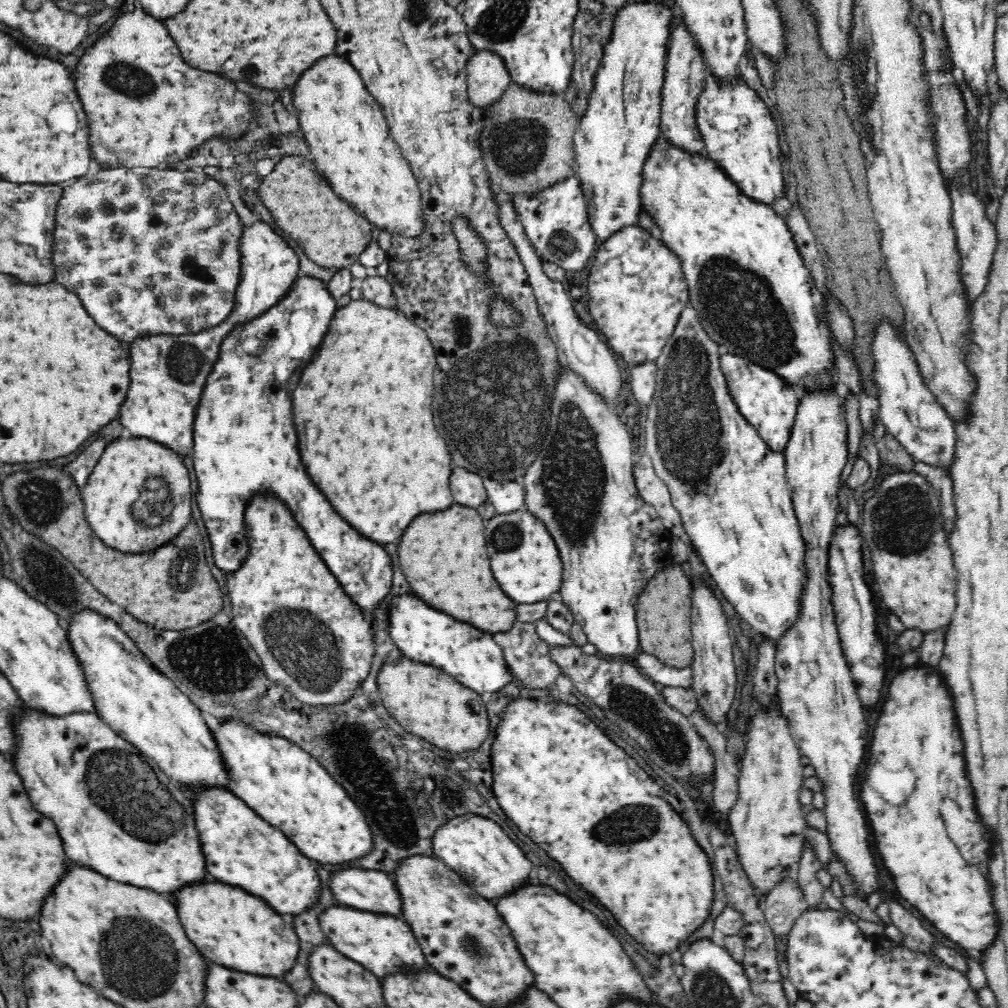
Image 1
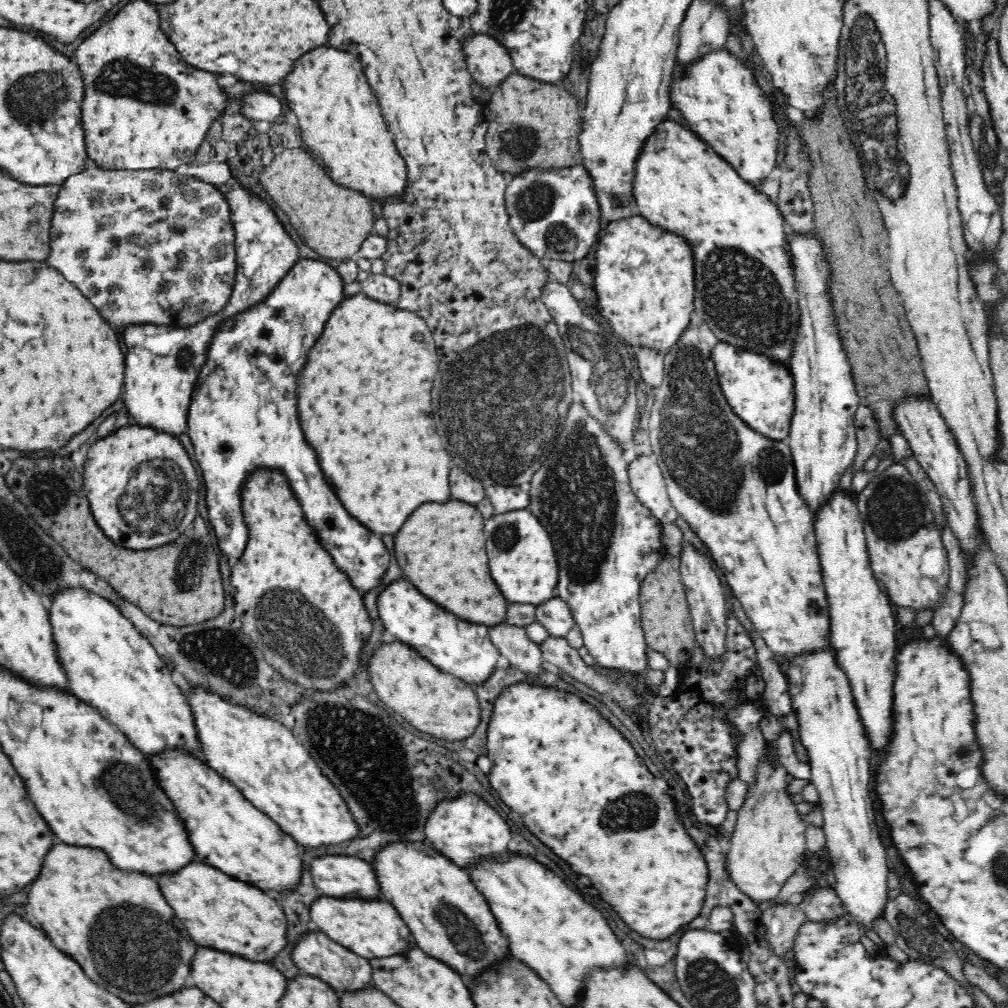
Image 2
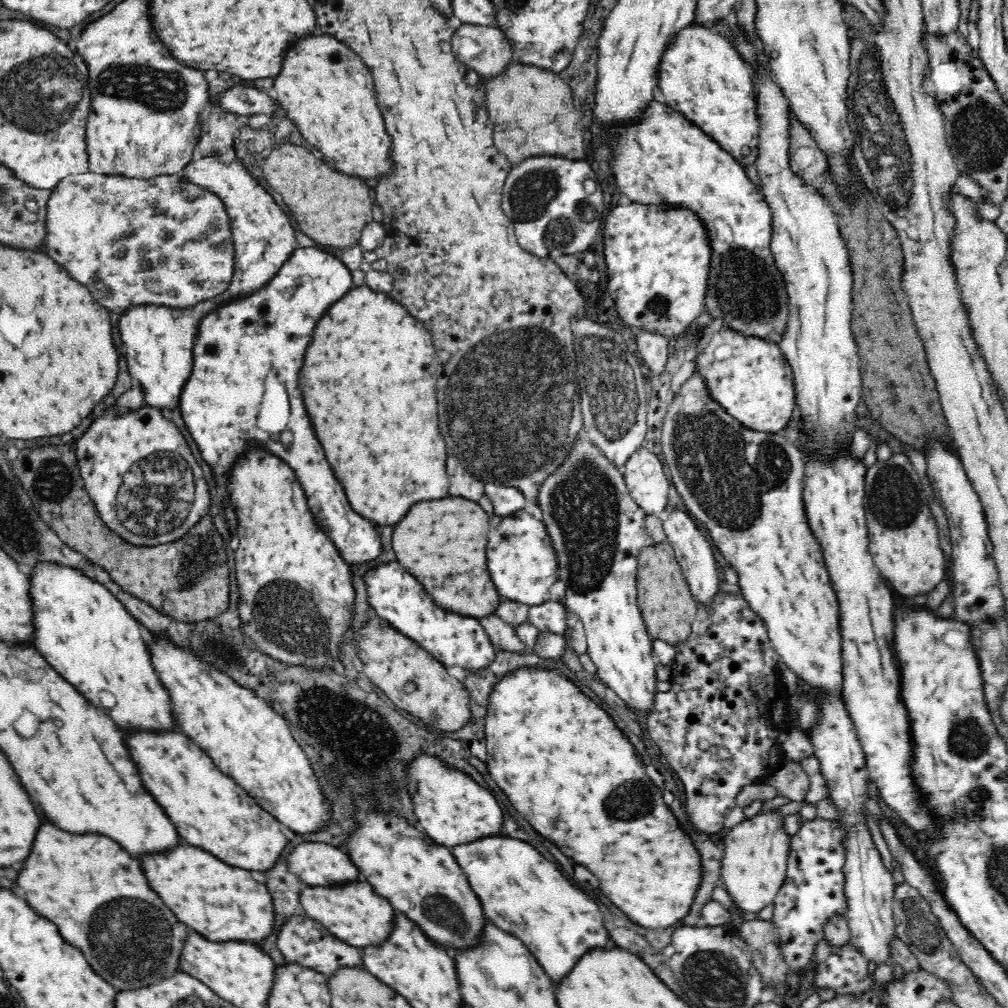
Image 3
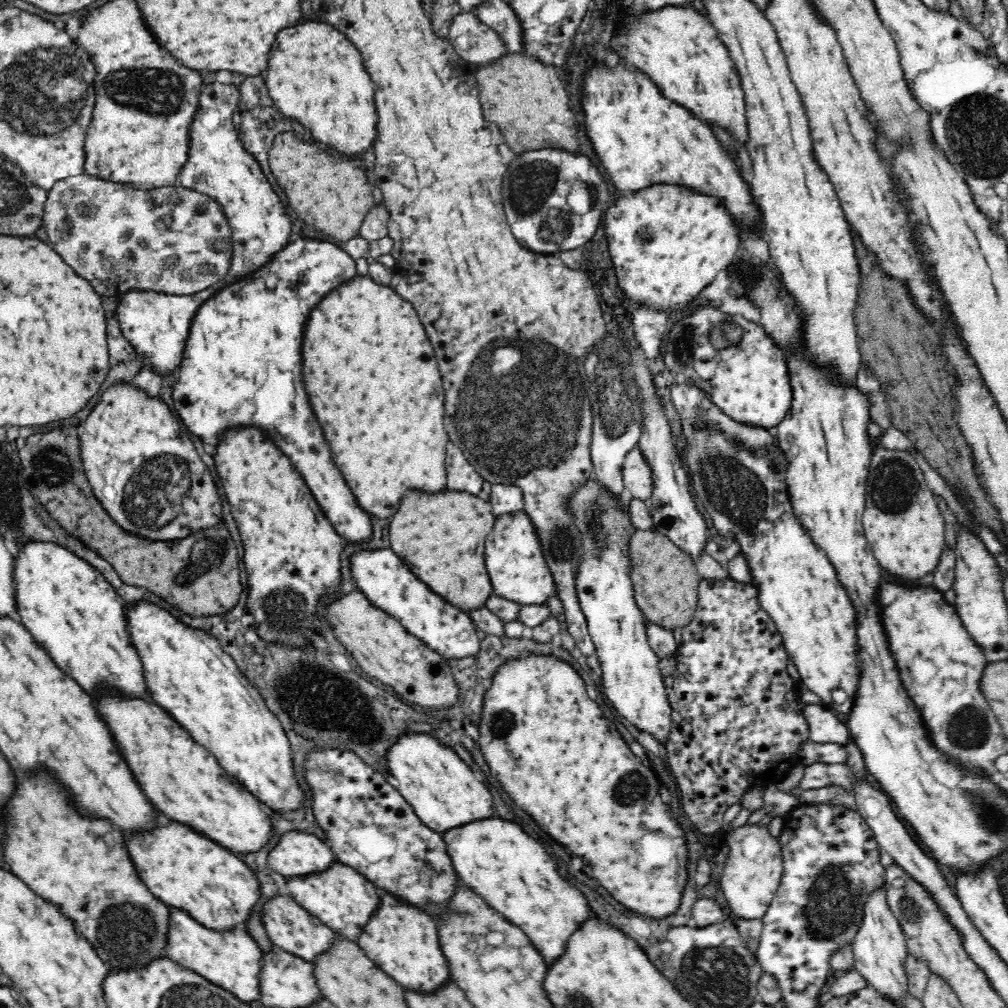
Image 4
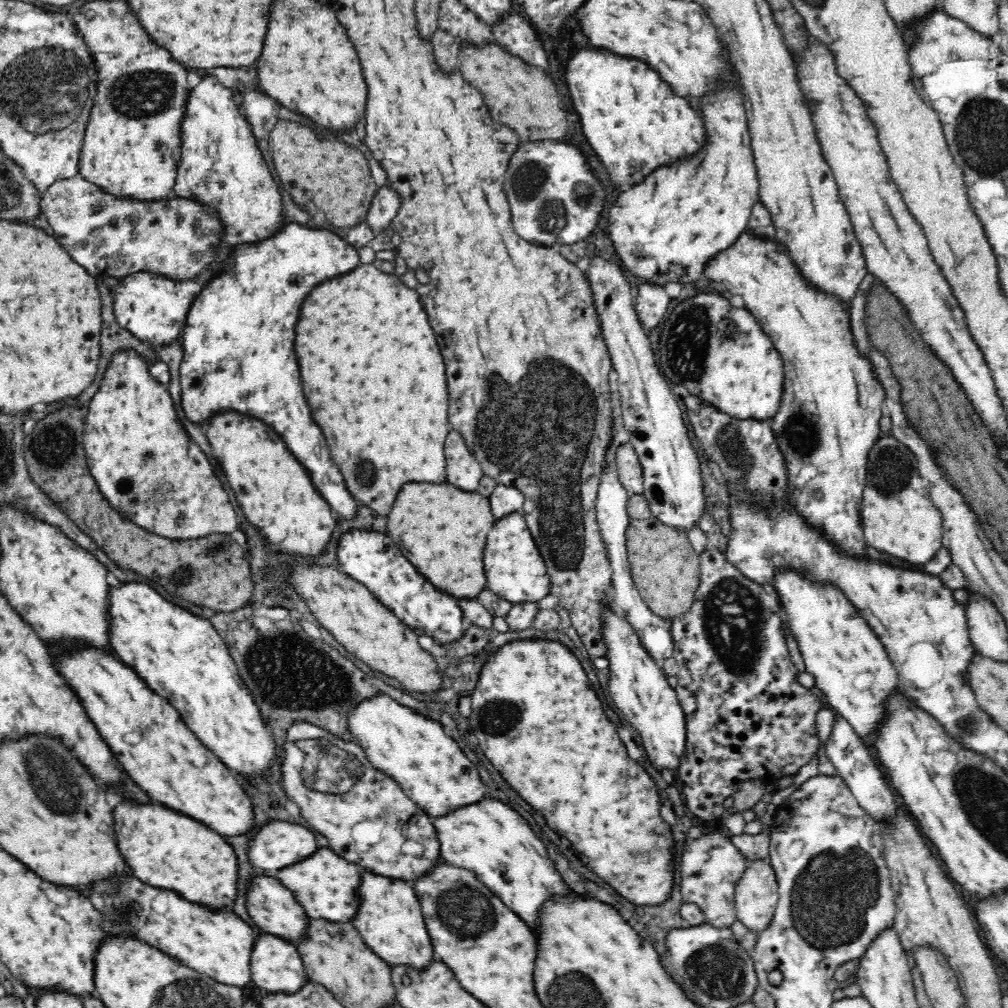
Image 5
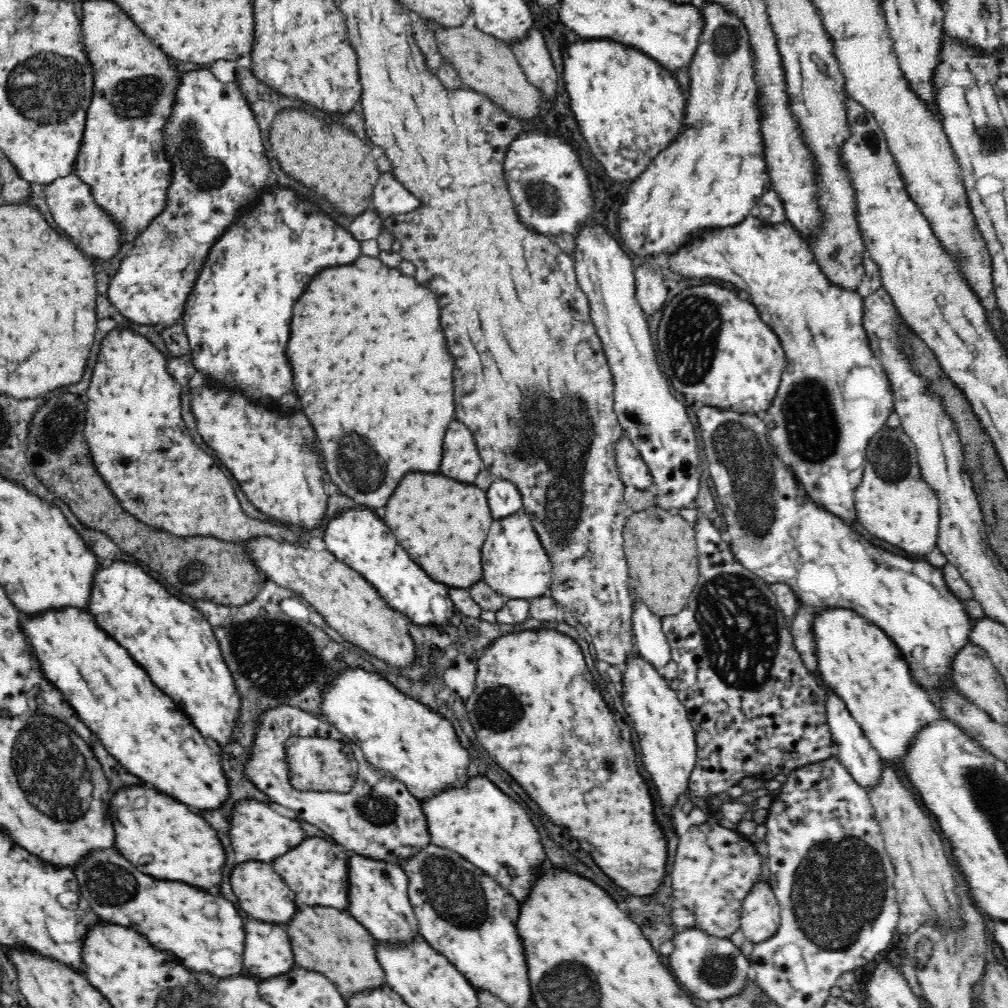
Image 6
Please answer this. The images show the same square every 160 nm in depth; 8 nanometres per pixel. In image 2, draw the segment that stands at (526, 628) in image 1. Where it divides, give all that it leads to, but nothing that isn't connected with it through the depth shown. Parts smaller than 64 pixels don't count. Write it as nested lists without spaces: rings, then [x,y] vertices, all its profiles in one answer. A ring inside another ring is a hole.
[[[502,622],[496,624],[496,626],[490,626],[488,630],[490,630],[489,638],[494,647],[499,650],[500,655],[502,654],[510,661],[510,664],[520,668],[522,671],[526,671],[530,675],[537,675],[539,673],[539,670],[542,668],[542,652],[538,644],[534,644],[534,642],[528,639],[526,628]]]

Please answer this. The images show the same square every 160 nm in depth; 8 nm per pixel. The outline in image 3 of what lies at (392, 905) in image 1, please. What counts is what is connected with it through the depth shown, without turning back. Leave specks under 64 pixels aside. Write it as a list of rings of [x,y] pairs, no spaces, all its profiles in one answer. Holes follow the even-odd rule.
[[[300,842],[284,858],[285,868],[305,885],[334,885],[356,878],[356,868],[348,862],[345,851],[326,842]]]

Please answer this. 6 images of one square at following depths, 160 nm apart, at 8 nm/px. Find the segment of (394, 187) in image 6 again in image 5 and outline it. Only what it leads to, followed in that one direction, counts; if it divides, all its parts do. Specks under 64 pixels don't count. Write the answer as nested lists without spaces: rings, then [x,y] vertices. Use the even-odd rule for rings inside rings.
[[[386,185],[380,186],[372,199],[366,222],[370,223],[372,230],[377,233],[389,226],[389,222],[400,212],[401,206],[402,195],[396,189]]]

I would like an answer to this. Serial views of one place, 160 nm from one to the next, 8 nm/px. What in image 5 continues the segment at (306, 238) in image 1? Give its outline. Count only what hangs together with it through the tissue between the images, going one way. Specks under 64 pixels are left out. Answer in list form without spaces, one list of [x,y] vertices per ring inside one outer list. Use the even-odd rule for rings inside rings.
[[[294,120],[276,122],[269,134],[269,145],[278,178],[290,194],[296,196],[298,190],[310,192],[316,206],[322,208],[326,220],[335,227],[350,228],[366,221],[378,188],[370,174],[370,157],[344,140],[324,140],[310,126]]]

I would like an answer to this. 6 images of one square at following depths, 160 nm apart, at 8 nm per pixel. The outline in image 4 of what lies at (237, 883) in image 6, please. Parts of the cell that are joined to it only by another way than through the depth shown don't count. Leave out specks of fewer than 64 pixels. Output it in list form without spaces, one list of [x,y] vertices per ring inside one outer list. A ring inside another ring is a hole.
[[[286,892],[276,893],[264,901],[264,905],[261,906],[261,924],[264,925],[265,933],[277,949],[300,955],[312,964],[316,955],[323,953],[336,936],[333,930],[318,918],[313,917]]]

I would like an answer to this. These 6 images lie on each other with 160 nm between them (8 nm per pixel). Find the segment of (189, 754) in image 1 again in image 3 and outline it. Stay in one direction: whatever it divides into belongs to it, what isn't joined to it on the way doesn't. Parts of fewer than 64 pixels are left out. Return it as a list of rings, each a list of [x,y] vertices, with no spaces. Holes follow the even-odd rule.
[[[38,560],[30,574],[28,596],[34,628],[32,644],[44,654],[44,658],[48,658],[48,662],[64,679],[74,684],[96,708],[102,708],[118,726],[128,726],[128,722],[136,722],[136,726],[172,726],[172,714],[168,714],[170,700],[152,670],[150,654],[138,632],[139,623],[107,586],[84,574],[80,567]],[[101,691],[108,691],[116,696],[116,706],[102,706],[102,702],[98,700]]]

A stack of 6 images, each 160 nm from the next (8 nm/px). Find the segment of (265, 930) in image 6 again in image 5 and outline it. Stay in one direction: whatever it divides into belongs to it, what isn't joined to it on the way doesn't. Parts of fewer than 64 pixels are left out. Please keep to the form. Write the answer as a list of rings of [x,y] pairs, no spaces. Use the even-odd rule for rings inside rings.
[[[258,931],[253,940],[249,958],[251,983],[257,991],[297,991],[309,980],[303,969],[303,960],[297,951],[297,946],[292,941],[280,937],[280,935]]]

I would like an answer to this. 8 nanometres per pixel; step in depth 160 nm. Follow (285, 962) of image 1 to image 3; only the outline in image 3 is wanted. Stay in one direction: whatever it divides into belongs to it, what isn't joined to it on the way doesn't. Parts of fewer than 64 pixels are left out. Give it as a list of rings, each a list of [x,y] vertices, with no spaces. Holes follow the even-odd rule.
[[[178,842],[166,852],[144,854],[140,868],[152,892],[156,892],[182,922],[206,938],[216,942],[236,938],[258,944],[271,931],[272,897],[261,879],[252,878],[250,870],[226,864],[208,850],[188,842]]]

